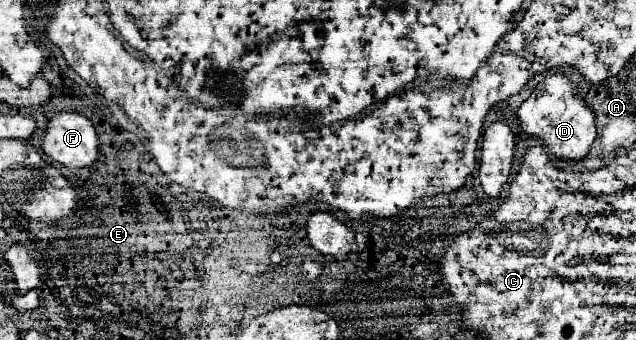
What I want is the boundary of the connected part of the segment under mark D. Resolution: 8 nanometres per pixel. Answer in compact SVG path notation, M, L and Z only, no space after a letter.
M563 74L547 76L533 90L533 94L521 104L517 114L519 114L521 130L531 138L541 140L551 150L551 154L559 160L567 160L567 162L583 160L589 154L589 148L597 136L593 112L581 100L571 80Z

